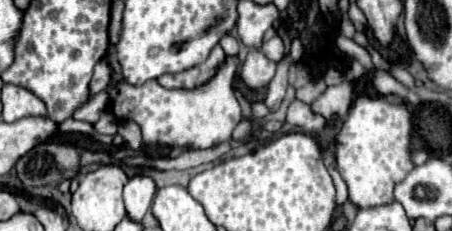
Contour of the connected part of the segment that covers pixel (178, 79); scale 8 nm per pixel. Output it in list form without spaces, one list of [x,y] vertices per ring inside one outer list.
[[[216,46],[210,54],[210,58],[190,70],[184,70],[180,74],[166,74],[166,76],[160,76],[158,82],[164,86],[164,88],[198,88],[202,84],[208,84],[214,76],[216,76],[216,70],[224,64],[226,60],[226,54],[220,46]]]

